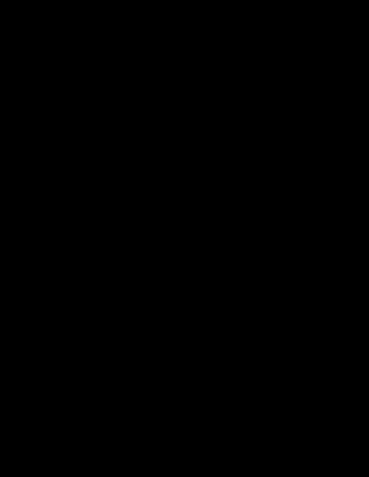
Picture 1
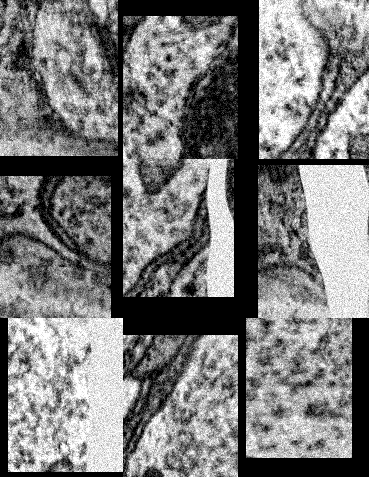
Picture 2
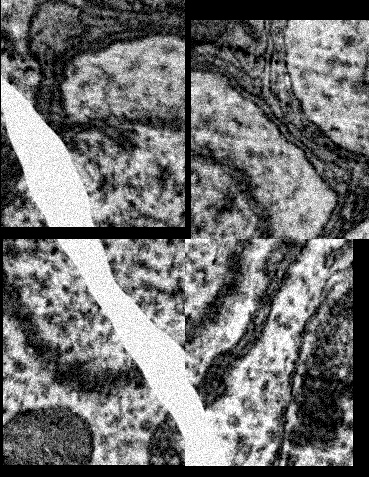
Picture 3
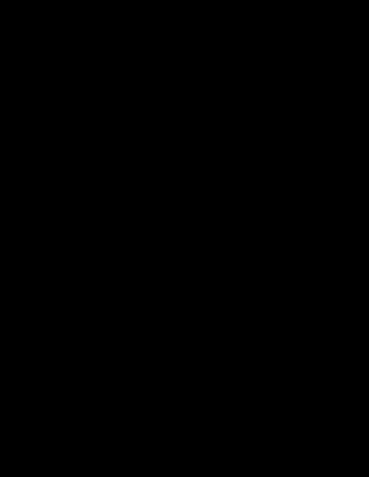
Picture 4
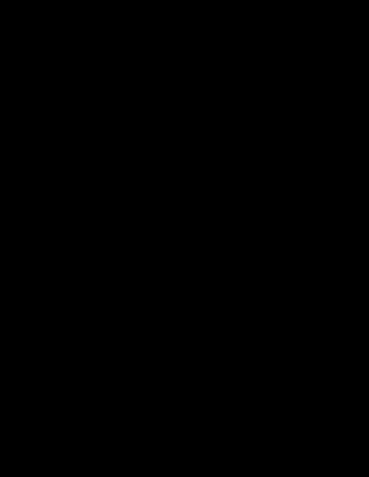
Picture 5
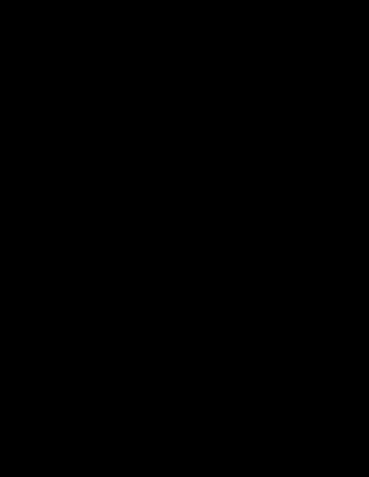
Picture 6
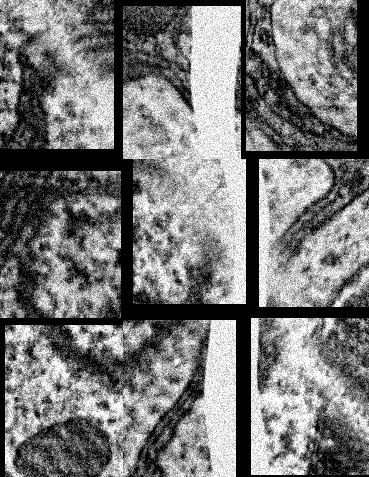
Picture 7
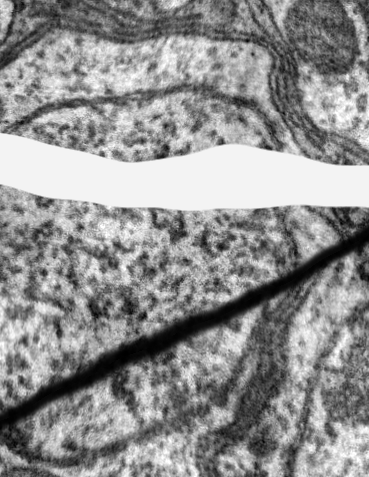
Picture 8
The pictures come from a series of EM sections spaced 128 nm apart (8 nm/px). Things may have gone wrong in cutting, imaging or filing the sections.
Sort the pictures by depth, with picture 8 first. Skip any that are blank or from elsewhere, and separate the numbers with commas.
8, 3, 7, 2

